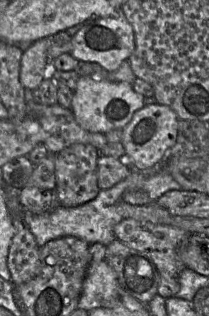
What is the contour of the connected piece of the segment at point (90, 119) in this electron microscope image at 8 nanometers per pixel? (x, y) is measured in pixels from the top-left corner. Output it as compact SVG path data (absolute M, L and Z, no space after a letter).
M80 76L71 104L71 111L76 122L89 132L107 133L123 129L132 119L133 114L146 104L146 98L133 89L131 84L96 80L90 76Z

